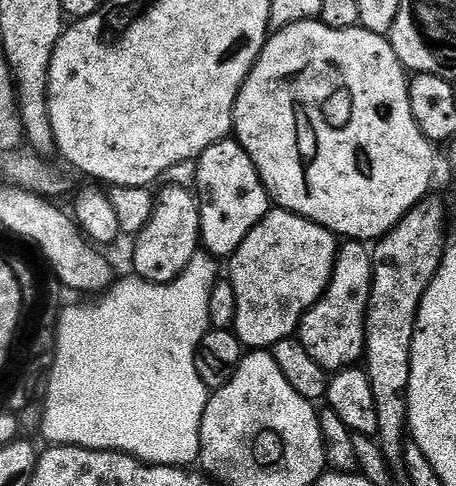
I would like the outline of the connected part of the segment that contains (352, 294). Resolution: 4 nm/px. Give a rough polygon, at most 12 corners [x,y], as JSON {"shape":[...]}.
{"shape":[[338,245],[297,338],[328,374],[367,347],[372,249]]}

